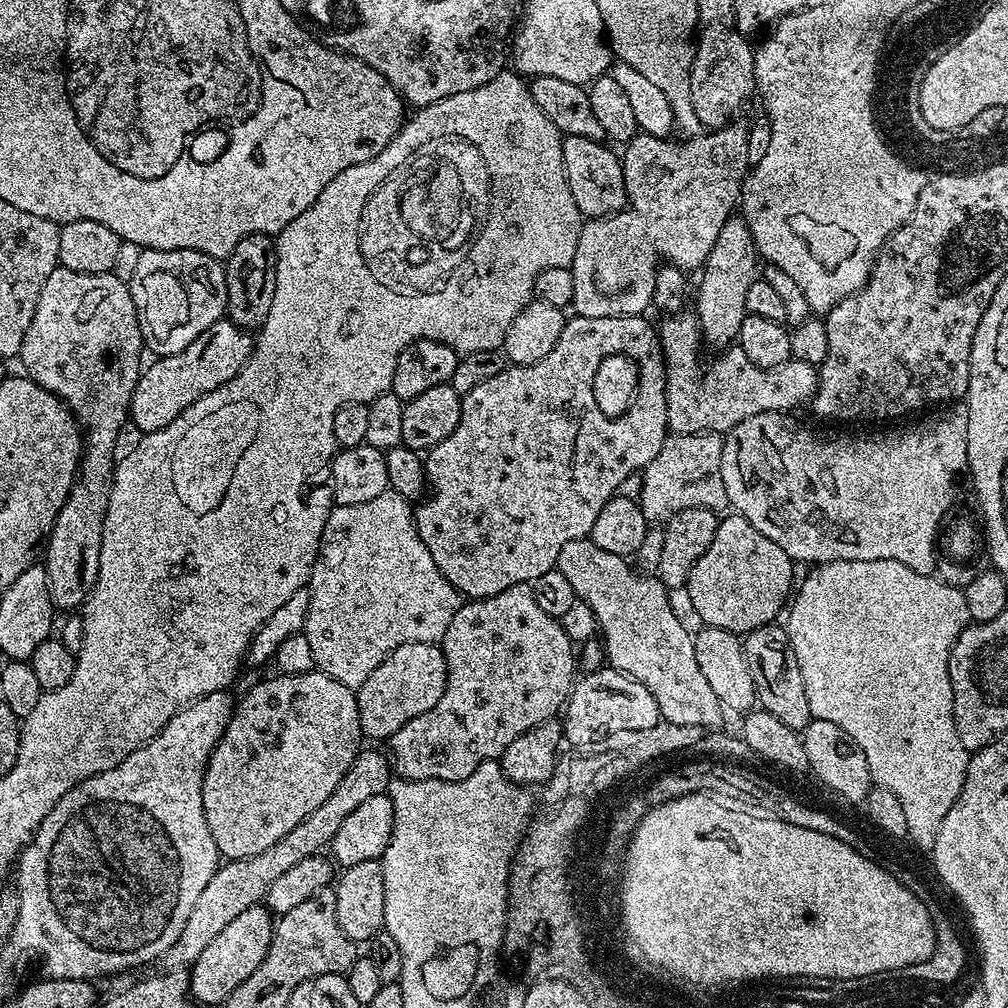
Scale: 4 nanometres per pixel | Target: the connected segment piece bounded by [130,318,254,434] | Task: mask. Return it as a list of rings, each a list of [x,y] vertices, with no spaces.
[[[221,318],[214,322],[214,326],[198,334],[198,338],[194,338],[186,350],[153,359],[153,364],[141,371],[140,381],[132,395],[131,423],[136,423],[141,428],[139,431],[144,434],[170,426],[170,422],[174,422],[174,418],[184,413],[199,396],[218,390],[218,386],[230,382],[230,378],[238,375],[251,356],[253,347],[253,337],[247,331],[231,320]]]

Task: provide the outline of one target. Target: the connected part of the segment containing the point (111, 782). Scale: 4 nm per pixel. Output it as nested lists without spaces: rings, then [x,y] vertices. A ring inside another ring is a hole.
[[[225,690],[206,694],[201,700],[187,704],[185,708],[172,715],[170,722],[166,722],[166,726],[154,739],[147,740],[141,748],[131,752],[122,762],[118,762],[118,766],[78,782],[78,786],[74,786],[66,794],[62,794],[62,798],[58,798],[54,810],[50,810],[50,814],[42,818],[42,822],[32,834],[32,841],[20,854],[18,861],[20,904],[17,920],[6,941],[10,959],[32,960],[37,956],[44,963],[45,970],[48,971],[45,973],[53,980],[65,980],[66,978],[92,980],[97,978],[96,976],[108,976],[111,972],[124,972],[127,968],[148,964],[151,960],[158,959],[159,956],[161,959],[167,953],[168,948],[174,946],[178,934],[182,934],[182,926],[186,926],[186,918],[190,918],[190,910],[194,910],[194,902],[198,902],[206,882],[214,878],[217,868],[222,863],[220,852],[216,849],[216,843],[210,834],[210,826],[206,822],[202,790],[208,760],[212,756],[212,751],[218,746],[234,711],[234,696],[232,700],[230,693],[231,691]]]

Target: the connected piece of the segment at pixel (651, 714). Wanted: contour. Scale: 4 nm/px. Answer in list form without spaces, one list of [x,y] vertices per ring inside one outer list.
[[[603,666],[596,672],[581,675],[575,681],[572,694],[562,712],[563,739],[567,743],[587,743],[599,734],[611,737],[615,732],[639,734],[659,724],[662,717],[654,694],[634,677],[617,668]]]

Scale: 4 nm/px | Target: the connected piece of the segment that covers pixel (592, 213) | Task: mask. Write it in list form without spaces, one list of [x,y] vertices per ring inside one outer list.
[[[564,136],[562,140],[566,182],[581,217],[588,220],[603,220],[605,216],[615,216],[617,212],[628,208],[628,191],[621,157],[617,153],[615,156],[607,146],[607,143],[599,140],[577,136]]]

